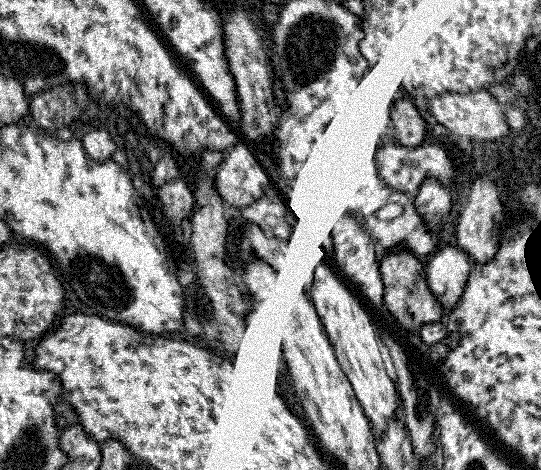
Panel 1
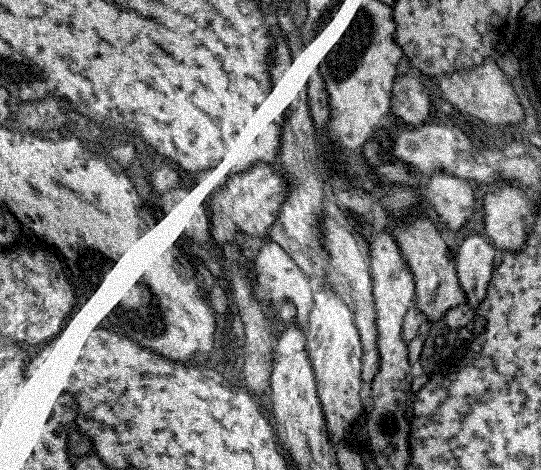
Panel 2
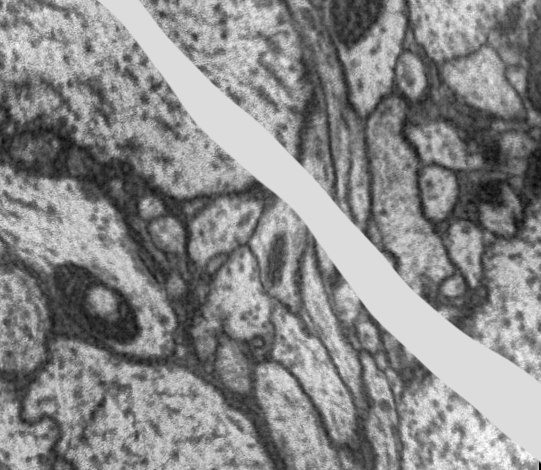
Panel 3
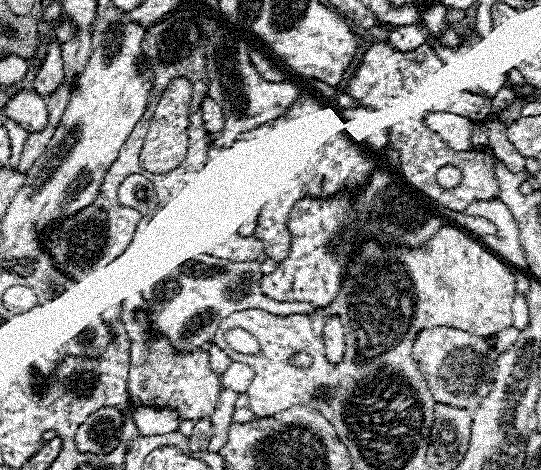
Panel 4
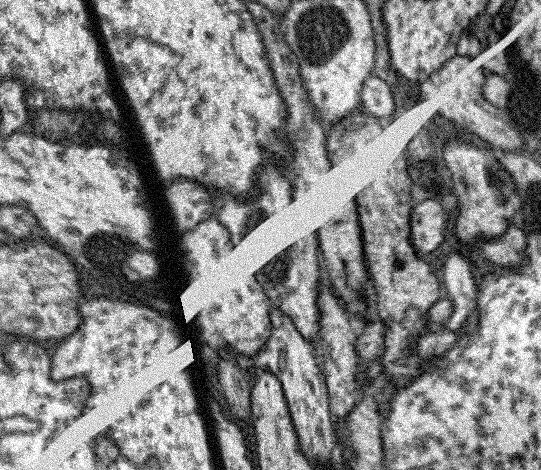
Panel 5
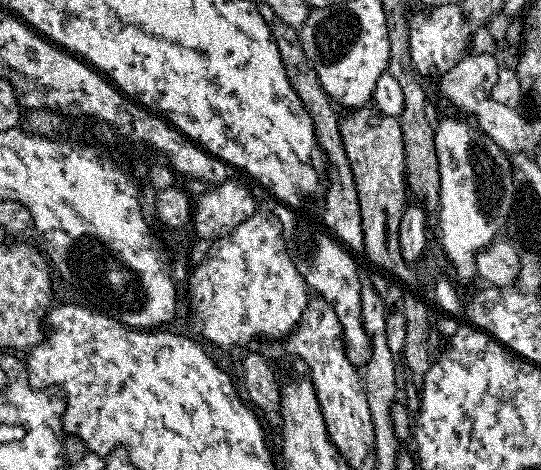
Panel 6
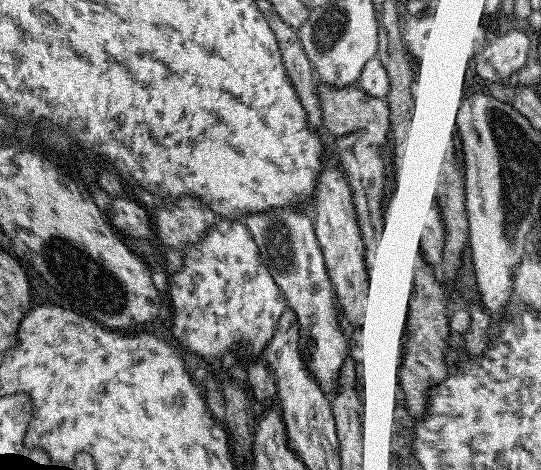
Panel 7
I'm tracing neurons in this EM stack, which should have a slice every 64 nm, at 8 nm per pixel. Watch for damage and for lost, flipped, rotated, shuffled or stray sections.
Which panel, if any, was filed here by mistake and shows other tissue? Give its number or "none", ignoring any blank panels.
4

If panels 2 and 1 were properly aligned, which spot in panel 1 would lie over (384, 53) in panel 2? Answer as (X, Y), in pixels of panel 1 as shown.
(354, 60)

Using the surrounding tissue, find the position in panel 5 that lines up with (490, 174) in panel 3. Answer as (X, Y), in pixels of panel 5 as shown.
(485, 199)

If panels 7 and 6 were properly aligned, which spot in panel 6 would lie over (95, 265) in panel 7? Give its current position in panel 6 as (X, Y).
(116, 260)

